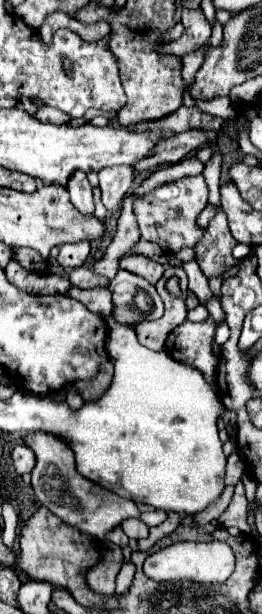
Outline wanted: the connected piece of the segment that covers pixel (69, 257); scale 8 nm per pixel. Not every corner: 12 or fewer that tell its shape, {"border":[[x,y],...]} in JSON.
{"border":[[90,242],[62,244],[62,268],[78,268],[90,254]]}

